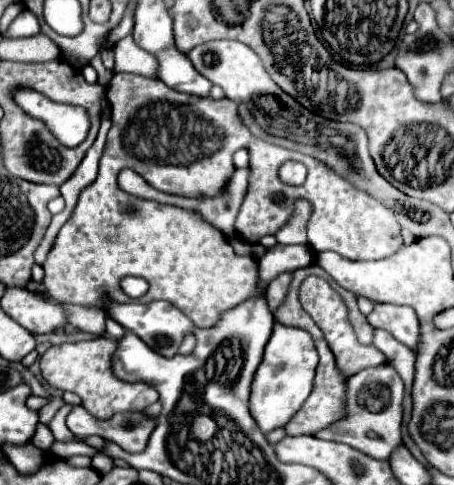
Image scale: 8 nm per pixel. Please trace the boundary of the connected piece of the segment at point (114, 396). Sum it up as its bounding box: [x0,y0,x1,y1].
[40,336,158,419]

